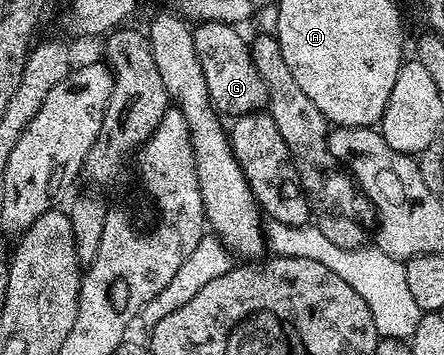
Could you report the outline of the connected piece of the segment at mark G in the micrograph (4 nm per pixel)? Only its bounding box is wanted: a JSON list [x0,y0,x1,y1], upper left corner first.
[193,22,267,116]

